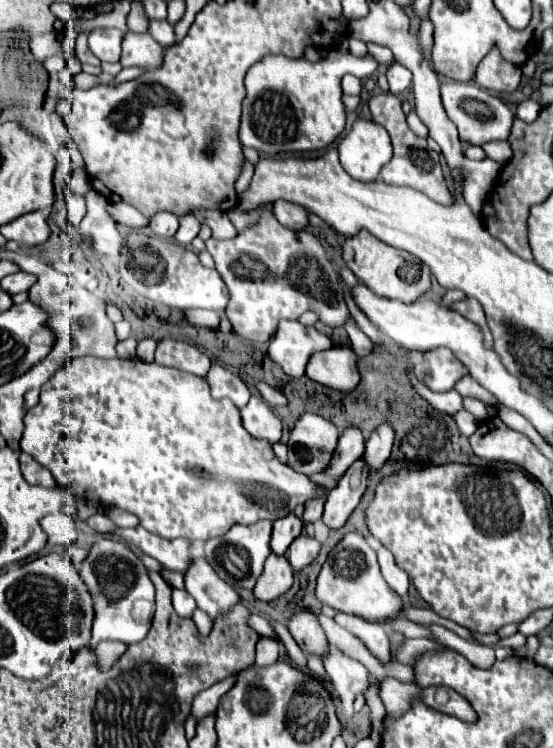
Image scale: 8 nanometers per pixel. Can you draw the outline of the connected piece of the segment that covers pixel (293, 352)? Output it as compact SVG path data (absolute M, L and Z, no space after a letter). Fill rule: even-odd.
M292 321L280 323L268 345L268 357L280 365L288 377L300 379L308 359L326 349L332 349L332 341L326 335L320 335L314 327L304 327L298 321Z

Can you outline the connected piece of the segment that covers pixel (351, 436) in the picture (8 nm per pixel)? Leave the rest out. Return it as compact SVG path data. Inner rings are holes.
M346 429L340 439L338 439L338 447L332 455L332 461L326 467L326 475L330 475L332 479L340 479L348 467L362 457L364 453L364 441L366 435L360 429Z

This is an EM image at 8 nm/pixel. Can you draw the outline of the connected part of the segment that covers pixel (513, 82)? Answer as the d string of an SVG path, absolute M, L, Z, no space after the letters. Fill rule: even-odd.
M494 47L478 65L472 83L480 85L482 89L496 91L496 93L510 93L518 87L522 71L518 65L508 63L500 57L500 51Z

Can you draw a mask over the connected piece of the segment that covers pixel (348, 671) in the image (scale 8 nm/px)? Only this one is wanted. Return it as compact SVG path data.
M334 649L330 651L328 659L324 659L324 667L342 703L342 722L351 723L354 699L356 695L362 695L368 691L370 673L360 661L350 659L344 653Z

